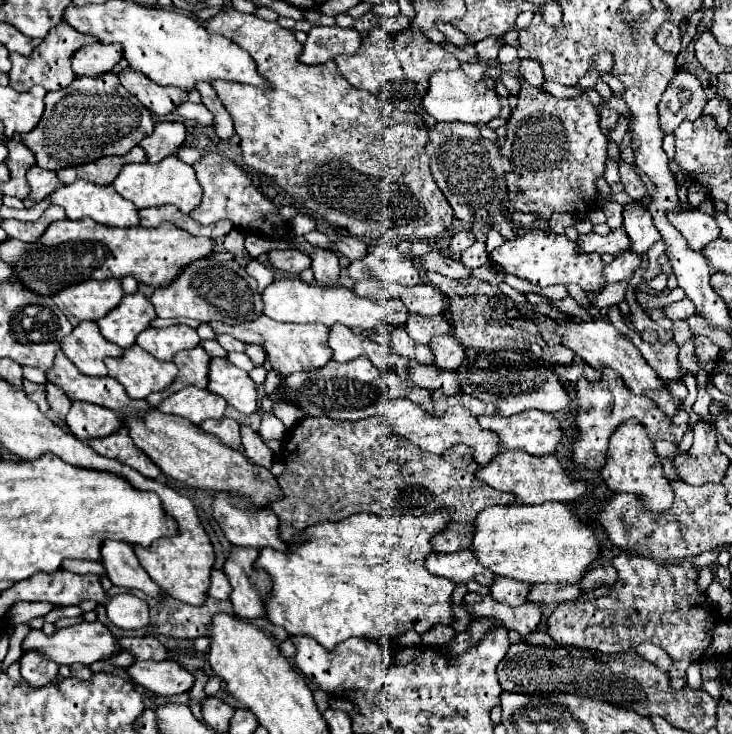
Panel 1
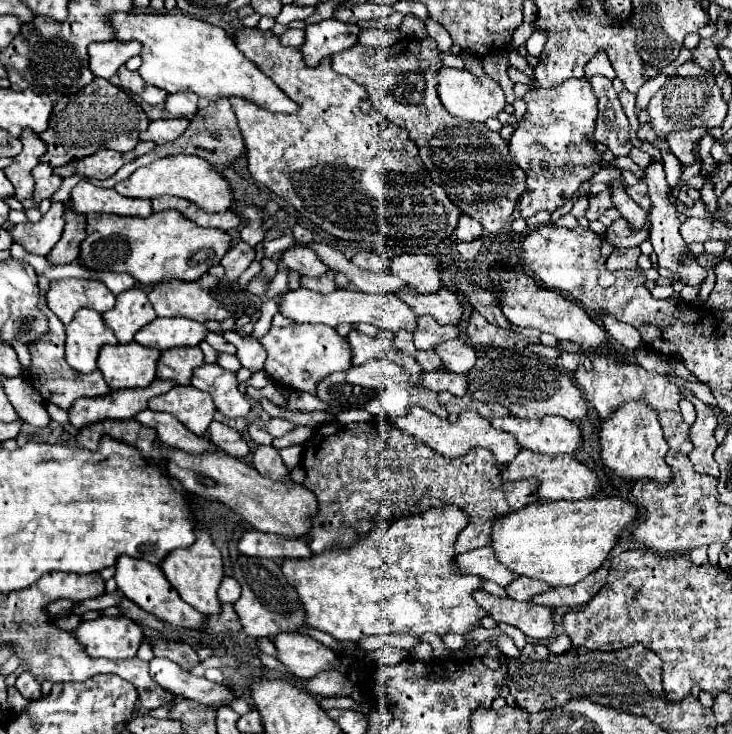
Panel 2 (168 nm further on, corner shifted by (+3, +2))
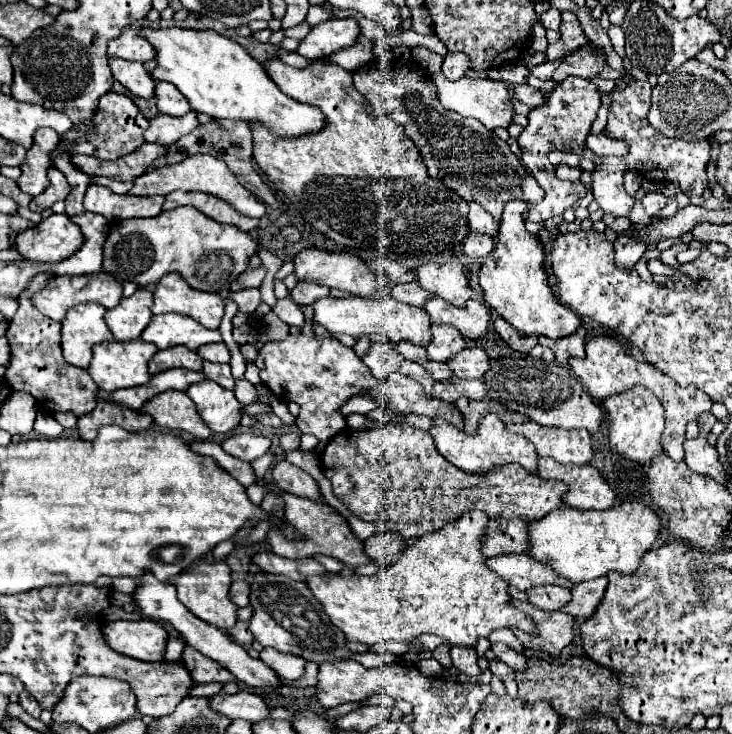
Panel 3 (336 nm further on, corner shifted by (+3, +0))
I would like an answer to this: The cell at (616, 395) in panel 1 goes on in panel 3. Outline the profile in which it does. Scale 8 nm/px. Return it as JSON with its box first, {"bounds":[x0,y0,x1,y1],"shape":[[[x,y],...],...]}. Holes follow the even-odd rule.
{"bounds":[570,336,713,462],"shape":[[[608,336],[592,338],[586,344],[586,358],[582,358],[582,360],[572,358],[570,366],[572,366],[574,374],[584,382],[588,394],[594,400],[600,400],[600,402],[604,398],[612,396],[612,394],[626,392],[626,390],[630,390],[636,384],[652,390],[658,396],[658,400],[662,402],[664,410],[666,410],[666,414],[664,414],[666,416],[666,428],[662,432],[662,448],[676,462],[684,460],[684,448],[682,448],[682,444],[686,440],[686,434],[684,434],[686,422],[688,420],[696,420],[701,413],[709,411],[713,405],[709,396],[706,396],[700,388],[696,388],[696,386],[682,388],[674,378],[670,378],[668,374],[652,368],[648,362],[638,362],[638,360],[630,358],[624,352],[624,346],[616,338],[608,338]]]}

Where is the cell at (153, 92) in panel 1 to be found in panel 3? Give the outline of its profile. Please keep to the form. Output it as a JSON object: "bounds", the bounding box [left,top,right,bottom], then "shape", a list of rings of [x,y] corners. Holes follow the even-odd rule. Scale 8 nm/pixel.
{"bounds":[108,58,154,98],"shape":[[[114,58],[112,62],[108,62],[110,70],[112,70],[112,76],[122,84],[126,86],[134,96],[140,96],[140,98],[154,98],[154,80],[150,78],[150,74],[144,70],[142,64],[138,62],[126,62],[126,60],[118,60]]]}

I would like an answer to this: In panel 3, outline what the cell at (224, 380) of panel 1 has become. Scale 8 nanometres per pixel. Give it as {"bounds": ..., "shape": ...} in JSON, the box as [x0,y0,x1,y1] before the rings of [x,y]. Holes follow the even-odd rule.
{"bounds":[186,380,240,432],"shape":[[[212,380],[196,382],[186,392],[204,422],[214,432],[230,432],[240,424],[240,402],[236,400],[234,392],[224,390],[220,384]]]}

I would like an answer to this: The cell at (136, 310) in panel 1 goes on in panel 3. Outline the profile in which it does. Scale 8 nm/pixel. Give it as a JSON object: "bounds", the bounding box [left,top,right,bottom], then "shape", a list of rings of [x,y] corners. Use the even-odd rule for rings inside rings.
{"bounds":[104,288,152,340],"shape":[[[138,288],[132,296],[122,298],[112,310],[106,310],[104,318],[116,340],[134,340],[148,326],[152,312],[152,292]]]}

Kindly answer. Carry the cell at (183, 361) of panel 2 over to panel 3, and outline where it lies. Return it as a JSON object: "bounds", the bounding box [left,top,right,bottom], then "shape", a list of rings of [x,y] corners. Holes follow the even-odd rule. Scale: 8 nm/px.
{"bounds":[148,346,202,376],"shape":[[[172,346],[172,348],[160,350],[148,364],[148,370],[152,376],[158,372],[164,372],[164,370],[170,370],[170,368],[186,368],[186,370],[200,372],[202,358],[196,352],[188,350],[186,346]]]}

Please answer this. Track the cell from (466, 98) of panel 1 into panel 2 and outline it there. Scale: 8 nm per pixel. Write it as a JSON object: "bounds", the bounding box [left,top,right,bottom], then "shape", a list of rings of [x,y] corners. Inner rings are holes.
{"bounds":[438,66,506,122],"shape":[[[440,66],[438,72],[438,96],[444,104],[444,108],[458,118],[464,120],[474,120],[474,122],[486,122],[488,118],[498,116],[504,106],[506,106],[506,98],[504,92],[500,88],[498,82],[494,82],[492,78],[476,78],[474,74],[466,72],[466,70],[456,70],[456,68],[446,68]]]}

